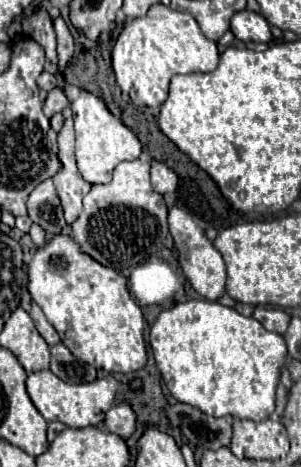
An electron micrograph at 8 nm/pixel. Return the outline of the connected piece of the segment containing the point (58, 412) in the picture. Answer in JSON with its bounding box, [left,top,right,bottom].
[26,370,116,428]

